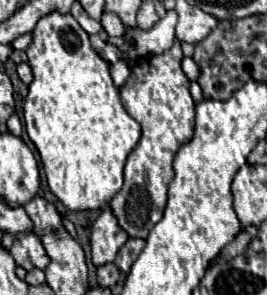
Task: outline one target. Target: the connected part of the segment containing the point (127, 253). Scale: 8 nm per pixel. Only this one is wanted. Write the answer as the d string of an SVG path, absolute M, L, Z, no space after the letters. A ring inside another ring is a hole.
M130 238L130 240L120 248L120 252L118 252L118 256L116 256L114 264L120 268L120 272L122 272L122 274L128 274L130 266L132 266L132 264L134 264L134 260L138 258L138 254L142 252L144 244L146 244L146 242L144 242L142 238Z

